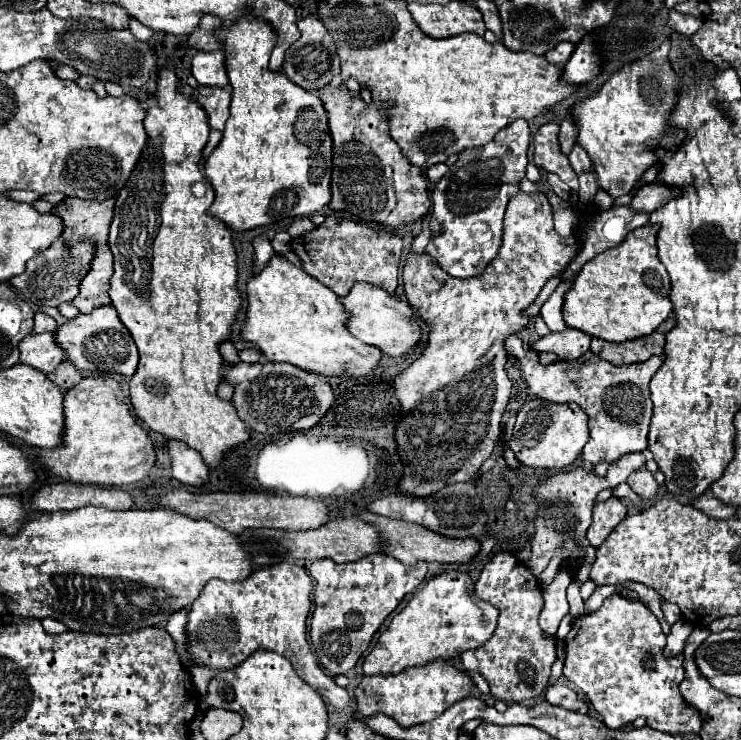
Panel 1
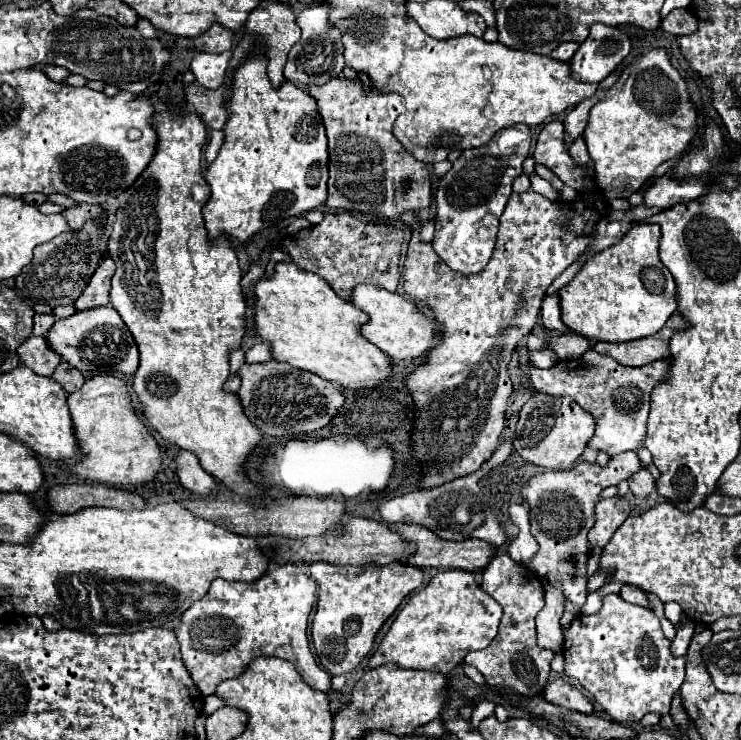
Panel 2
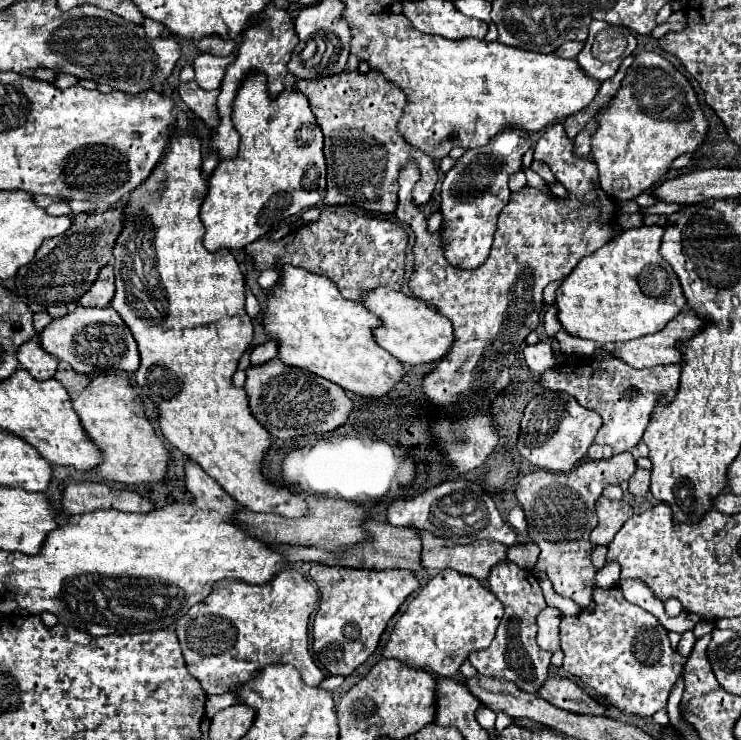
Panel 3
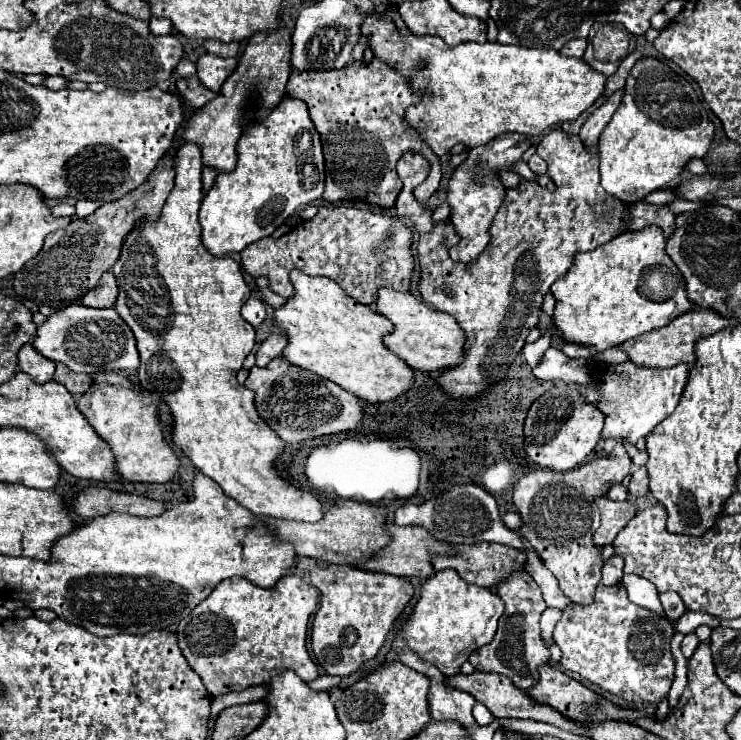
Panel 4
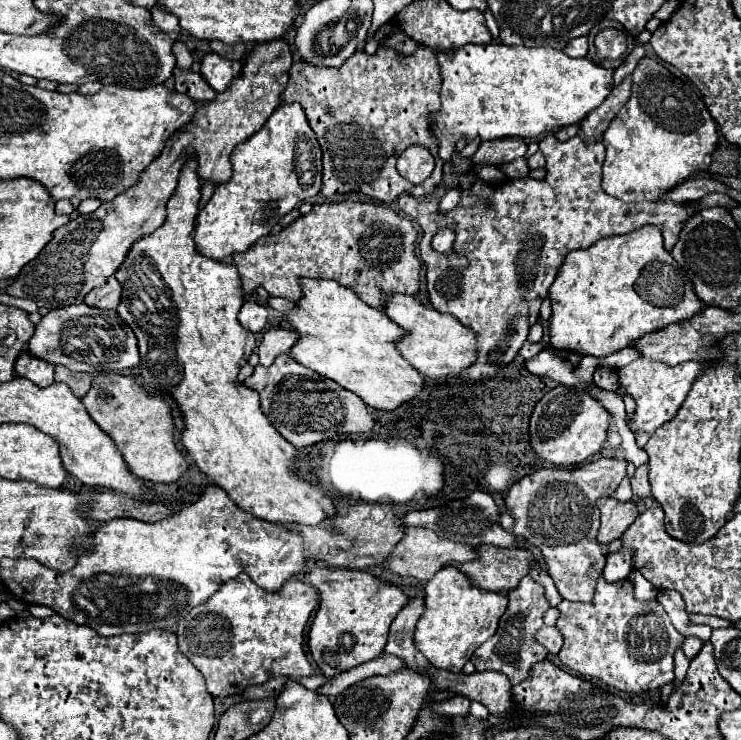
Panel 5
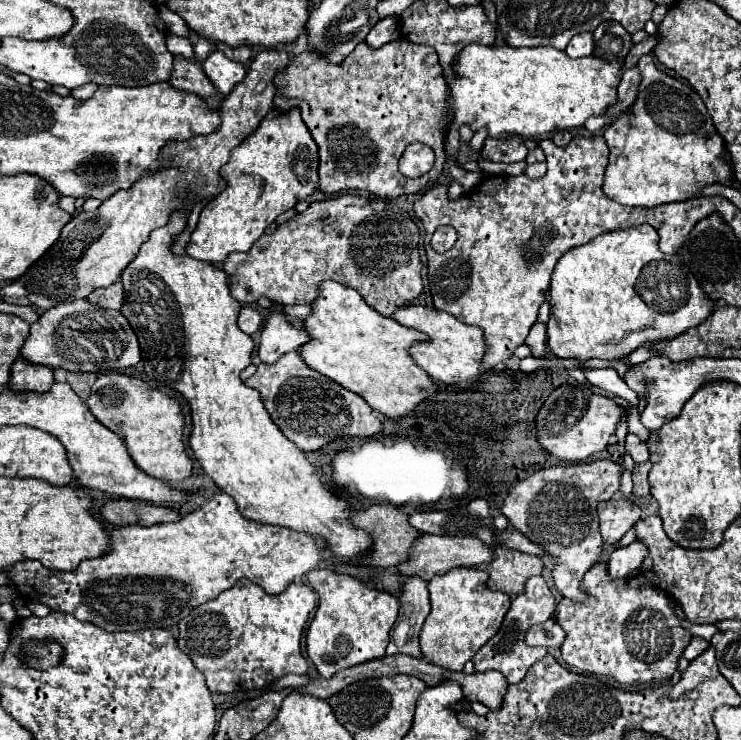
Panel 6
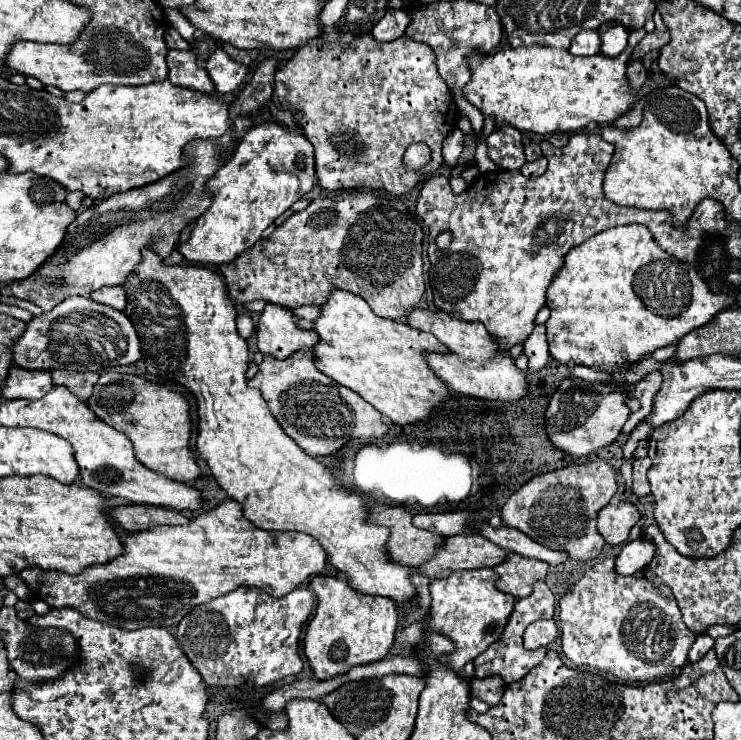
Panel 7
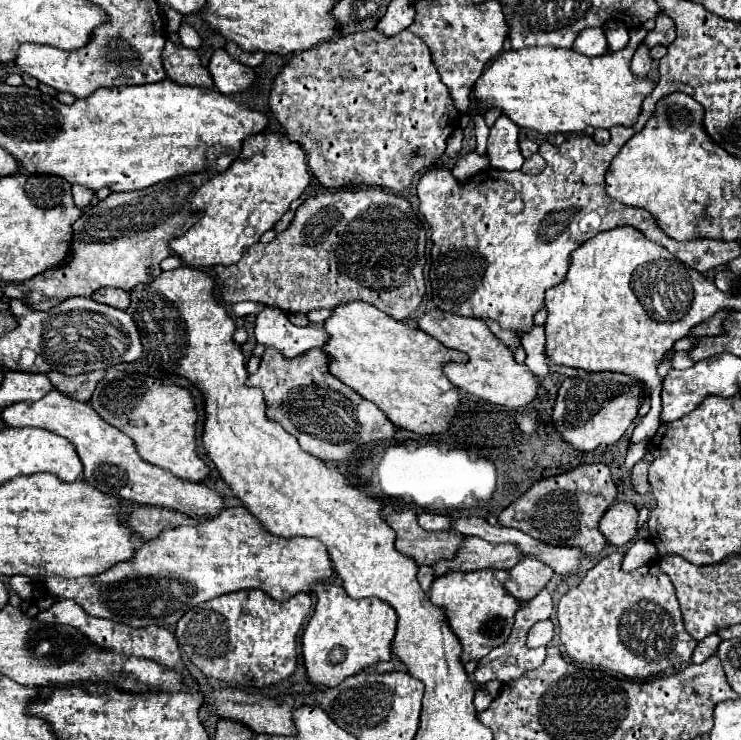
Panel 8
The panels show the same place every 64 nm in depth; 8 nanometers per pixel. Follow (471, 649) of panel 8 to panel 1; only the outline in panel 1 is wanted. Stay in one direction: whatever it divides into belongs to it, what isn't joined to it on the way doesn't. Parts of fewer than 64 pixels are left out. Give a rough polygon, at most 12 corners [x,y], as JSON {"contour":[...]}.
{"contour":[[468,572],[430,578],[380,634],[364,676],[482,646],[498,612]]}

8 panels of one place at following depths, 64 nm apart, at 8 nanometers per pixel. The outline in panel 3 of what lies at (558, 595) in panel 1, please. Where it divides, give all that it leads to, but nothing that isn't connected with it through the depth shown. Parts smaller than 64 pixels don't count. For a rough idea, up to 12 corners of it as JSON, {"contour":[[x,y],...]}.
{"contour":[[560,610],[538,614],[538,646],[560,650]]}

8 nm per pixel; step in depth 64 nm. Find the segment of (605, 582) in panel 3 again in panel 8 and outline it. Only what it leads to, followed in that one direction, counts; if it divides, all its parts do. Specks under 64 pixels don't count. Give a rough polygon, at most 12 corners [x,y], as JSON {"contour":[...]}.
{"contour":[[636,540],[624,554],[622,570],[632,572],[656,560],[650,540]]}

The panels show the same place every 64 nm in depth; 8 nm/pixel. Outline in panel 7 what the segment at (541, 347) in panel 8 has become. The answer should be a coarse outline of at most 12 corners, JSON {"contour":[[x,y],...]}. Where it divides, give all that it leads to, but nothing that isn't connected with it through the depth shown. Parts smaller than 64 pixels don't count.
{"contour":[[534,326],[524,342],[530,372],[550,362],[546,326]]}

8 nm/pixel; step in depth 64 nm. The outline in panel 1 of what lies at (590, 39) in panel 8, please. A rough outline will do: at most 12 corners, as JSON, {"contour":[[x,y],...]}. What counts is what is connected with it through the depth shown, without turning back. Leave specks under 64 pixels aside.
{"contour":[[560,42],[544,58],[552,64],[564,66],[574,44]]}

